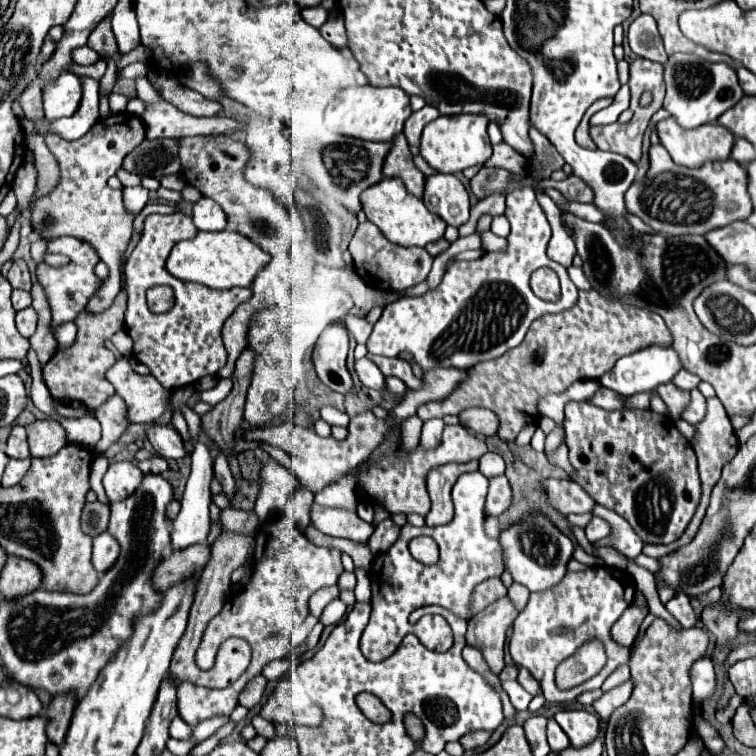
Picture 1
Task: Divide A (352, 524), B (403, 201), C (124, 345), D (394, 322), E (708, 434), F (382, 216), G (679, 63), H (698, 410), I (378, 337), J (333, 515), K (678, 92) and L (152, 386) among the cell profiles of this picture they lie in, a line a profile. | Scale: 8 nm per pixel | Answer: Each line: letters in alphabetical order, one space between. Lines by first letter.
A J
B F
C
D I
E
G K
H
L

